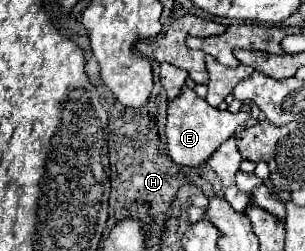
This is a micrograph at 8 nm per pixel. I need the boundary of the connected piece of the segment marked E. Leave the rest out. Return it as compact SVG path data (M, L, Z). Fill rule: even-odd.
M185 85L181 93L173 101L169 101L169 109L167 109L165 135L167 135L169 157L179 165L199 167L219 149L221 143L233 137L239 127L245 127L249 117L251 115L245 111L231 113L231 111L221 111L217 107L211 107L207 105L205 99L201 99L193 89Z

